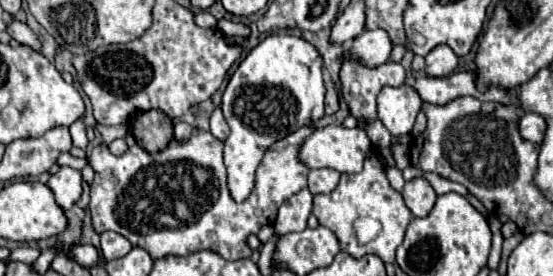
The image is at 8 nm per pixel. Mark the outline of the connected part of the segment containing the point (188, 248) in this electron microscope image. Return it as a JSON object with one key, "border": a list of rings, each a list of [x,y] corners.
{"border":[[[303,126],[297,132],[289,134],[287,138],[275,142],[275,146],[267,150],[257,170],[255,190],[245,202],[233,202],[233,198],[227,194],[223,144],[211,132],[195,128],[187,142],[179,144],[173,140],[165,150],[157,154],[149,154],[139,144],[135,144],[125,154],[113,156],[107,150],[107,146],[101,144],[93,148],[89,156],[89,164],[95,170],[95,180],[91,186],[91,202],[89,202],[93,226],[99,234],[107,230],[123,234],[133,246],[145,248],[155,260],[169,254],[187,256],[197,250],[215,250],[225,260],[249,258],[251,248],[247,246],[247,236],[257,234],[261,226],[271,222],[265,212],[277,212],[279,206],[285,202],[285,198],[289,198],[291,194],[297,194],[301,188],[307,186],[309,166],[305,166],[299,160],[299,148],[313,130],[315,130],[313,126]]]}

